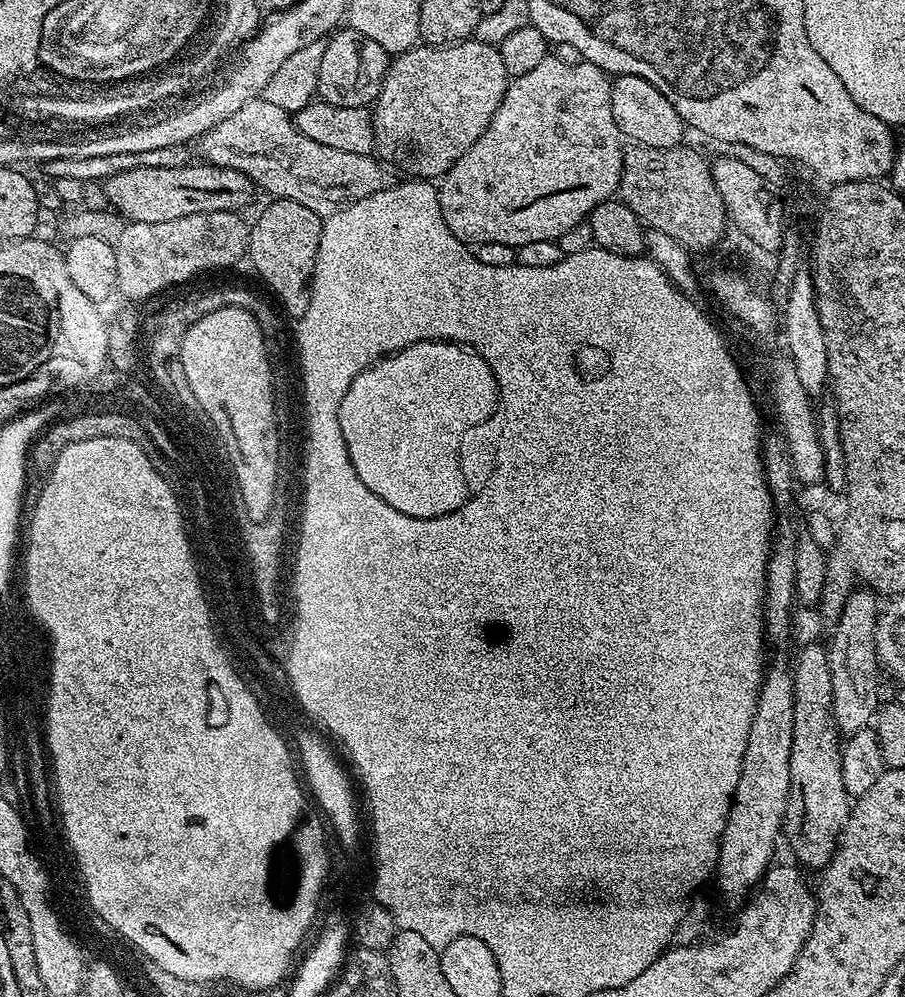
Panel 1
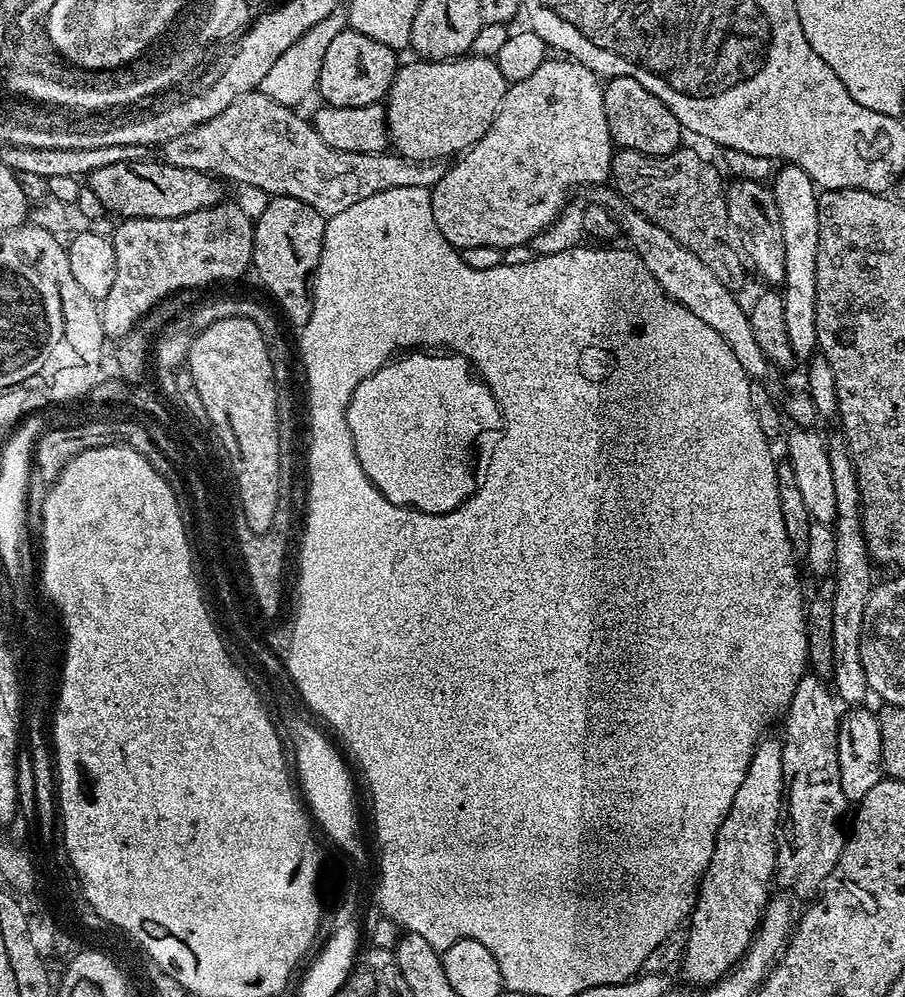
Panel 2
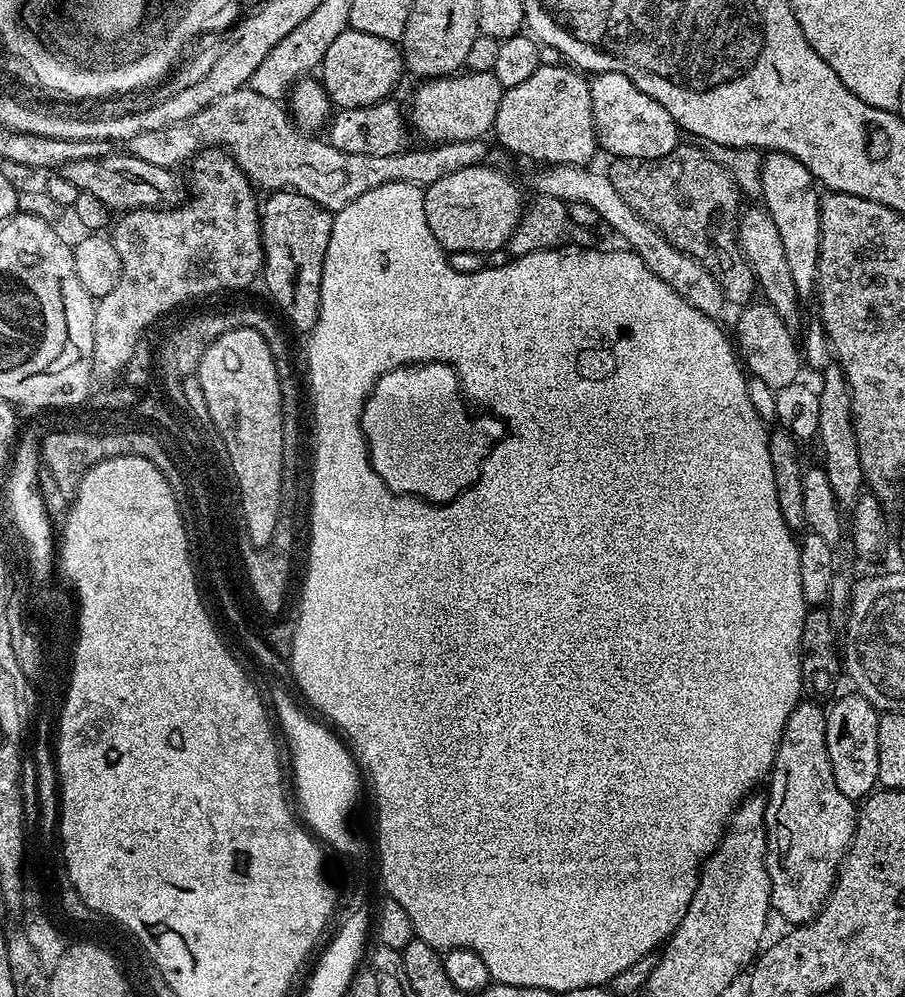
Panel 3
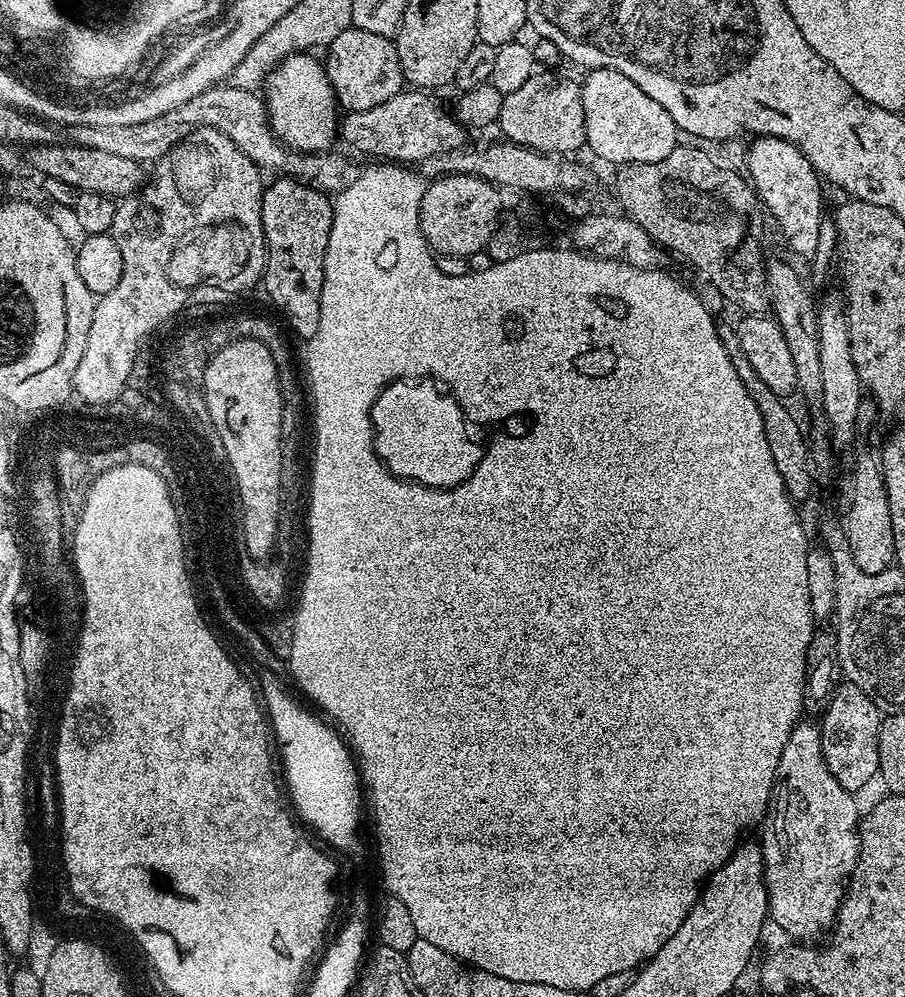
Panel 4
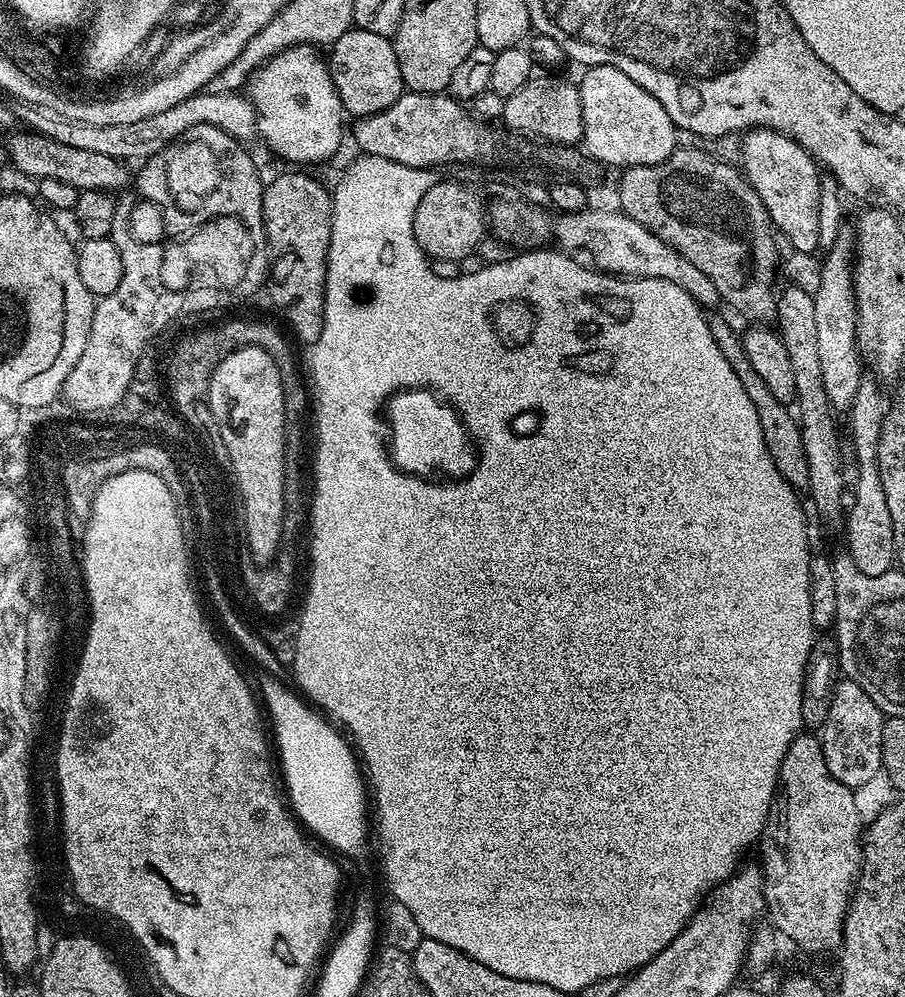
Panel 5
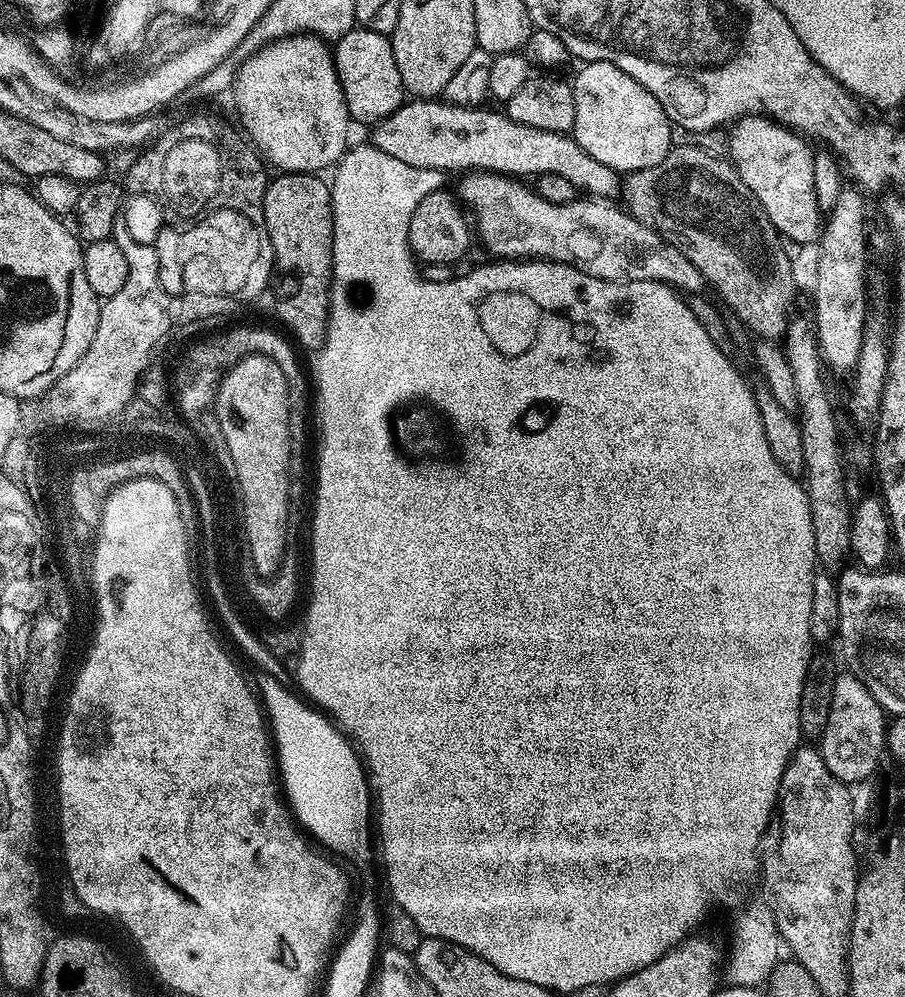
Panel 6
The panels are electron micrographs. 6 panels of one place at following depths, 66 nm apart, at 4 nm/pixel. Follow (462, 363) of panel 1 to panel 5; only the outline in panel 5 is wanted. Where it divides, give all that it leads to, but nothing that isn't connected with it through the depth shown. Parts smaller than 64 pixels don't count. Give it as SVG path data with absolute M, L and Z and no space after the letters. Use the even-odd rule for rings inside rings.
M427 390L397 392L387 401L386 420L392 423L390 455L397 468L425 478L433 474L444 478L463 478L476 465L474 448L464 425L456 413L433 393Z

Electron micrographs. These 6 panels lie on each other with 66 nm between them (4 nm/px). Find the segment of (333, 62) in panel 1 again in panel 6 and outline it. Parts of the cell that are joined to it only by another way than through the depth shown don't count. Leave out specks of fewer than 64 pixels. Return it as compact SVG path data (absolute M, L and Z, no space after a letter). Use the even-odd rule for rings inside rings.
M357 26L350 29L341 40L335 41L334 59L348 114L355 123L357 120L360 124L375 126L387 116L393 116L405 103L402 74L398 74L398 62L394 62L389 37Z

